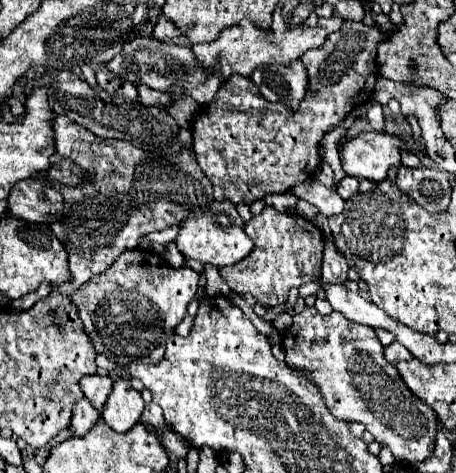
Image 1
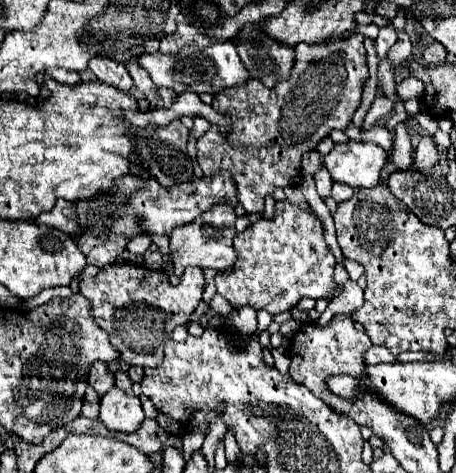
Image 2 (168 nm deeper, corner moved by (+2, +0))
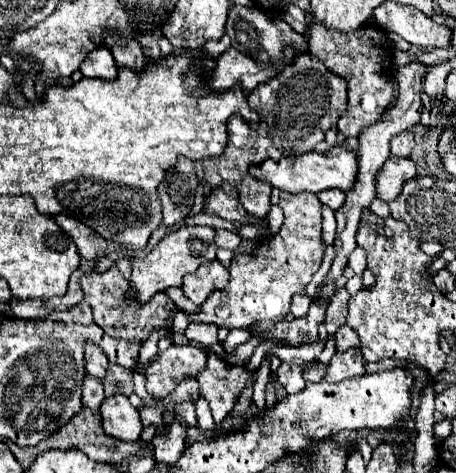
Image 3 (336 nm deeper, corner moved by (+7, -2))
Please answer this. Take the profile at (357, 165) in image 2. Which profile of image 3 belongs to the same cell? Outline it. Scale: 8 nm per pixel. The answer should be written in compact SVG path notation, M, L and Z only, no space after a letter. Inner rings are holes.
M333 146L329 152L309 152L309 154L301 154L301 156L287 156L281 158L279 162L273 160L265 160L261 164L251 164L249 166L251 174L255 178L261 178L265 182L269 182L271 186L277 186L279 190L285 192L321 192L321 190L329 190L329 188L339 188L343 192L347 192L347 188L353 188L353 180L357 178L357 156L351 150L345 150L343 146Z

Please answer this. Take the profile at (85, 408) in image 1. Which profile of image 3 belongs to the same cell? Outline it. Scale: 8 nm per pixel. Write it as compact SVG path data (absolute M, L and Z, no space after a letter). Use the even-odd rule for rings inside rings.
M85 376L85 382L83 382L83 406L91 408L91 410L99 410L103 398L105 398L103 384L99 380L93 380L93 378Z

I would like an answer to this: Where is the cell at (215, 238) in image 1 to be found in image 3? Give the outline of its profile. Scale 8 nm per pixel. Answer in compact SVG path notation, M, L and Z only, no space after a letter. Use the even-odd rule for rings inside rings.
M181 226L169 230L145 258L133 260L133 272L129 278L131 282L129 296L135 296L139 304L145 304L155 292L163 292L169 286L181 286L185 274L195 272L201 264L217 258L215 232L217 230L211 226Z

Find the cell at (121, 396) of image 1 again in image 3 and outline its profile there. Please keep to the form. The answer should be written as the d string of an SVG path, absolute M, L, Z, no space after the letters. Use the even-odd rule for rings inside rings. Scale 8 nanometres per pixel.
M115 394L105 398L101 404L101 418L103 418L103 430L109 436L115 436L127 442L139 440L143 424L141 424L139 412L131 406L127 396Z

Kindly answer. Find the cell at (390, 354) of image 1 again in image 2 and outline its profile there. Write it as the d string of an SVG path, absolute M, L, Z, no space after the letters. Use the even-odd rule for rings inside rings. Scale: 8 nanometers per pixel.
M372 346L366 354L364 354L364 362L366 364L382 364L382 362L396 362L396 356L382 348L382 346Z

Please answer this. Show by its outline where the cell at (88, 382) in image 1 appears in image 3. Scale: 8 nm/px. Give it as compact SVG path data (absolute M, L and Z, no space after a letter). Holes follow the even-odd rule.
M87 344L85 346L85 368L87 368L87 374L95 380L103 380L105 378L105 372L107 372L107 356L99 352L99 348L95 344Z

